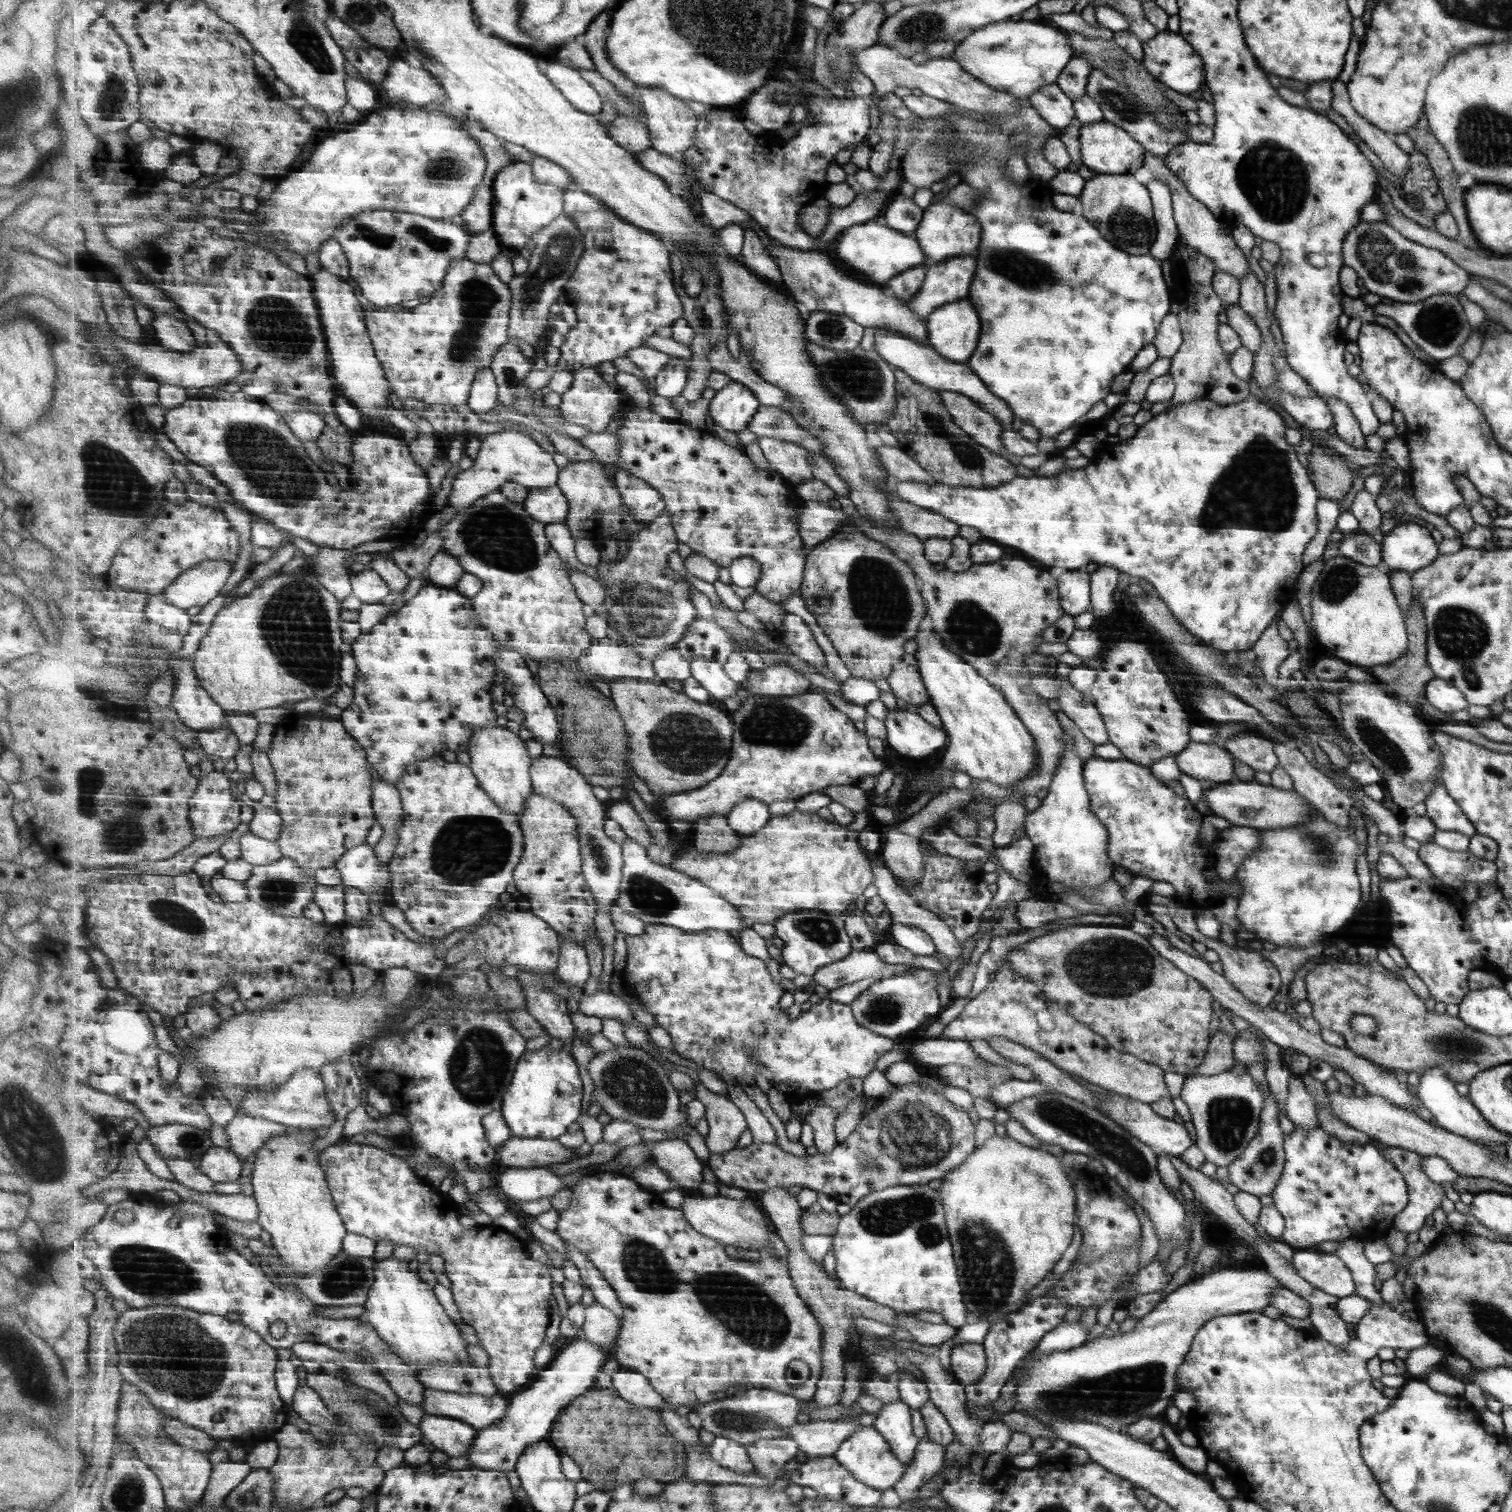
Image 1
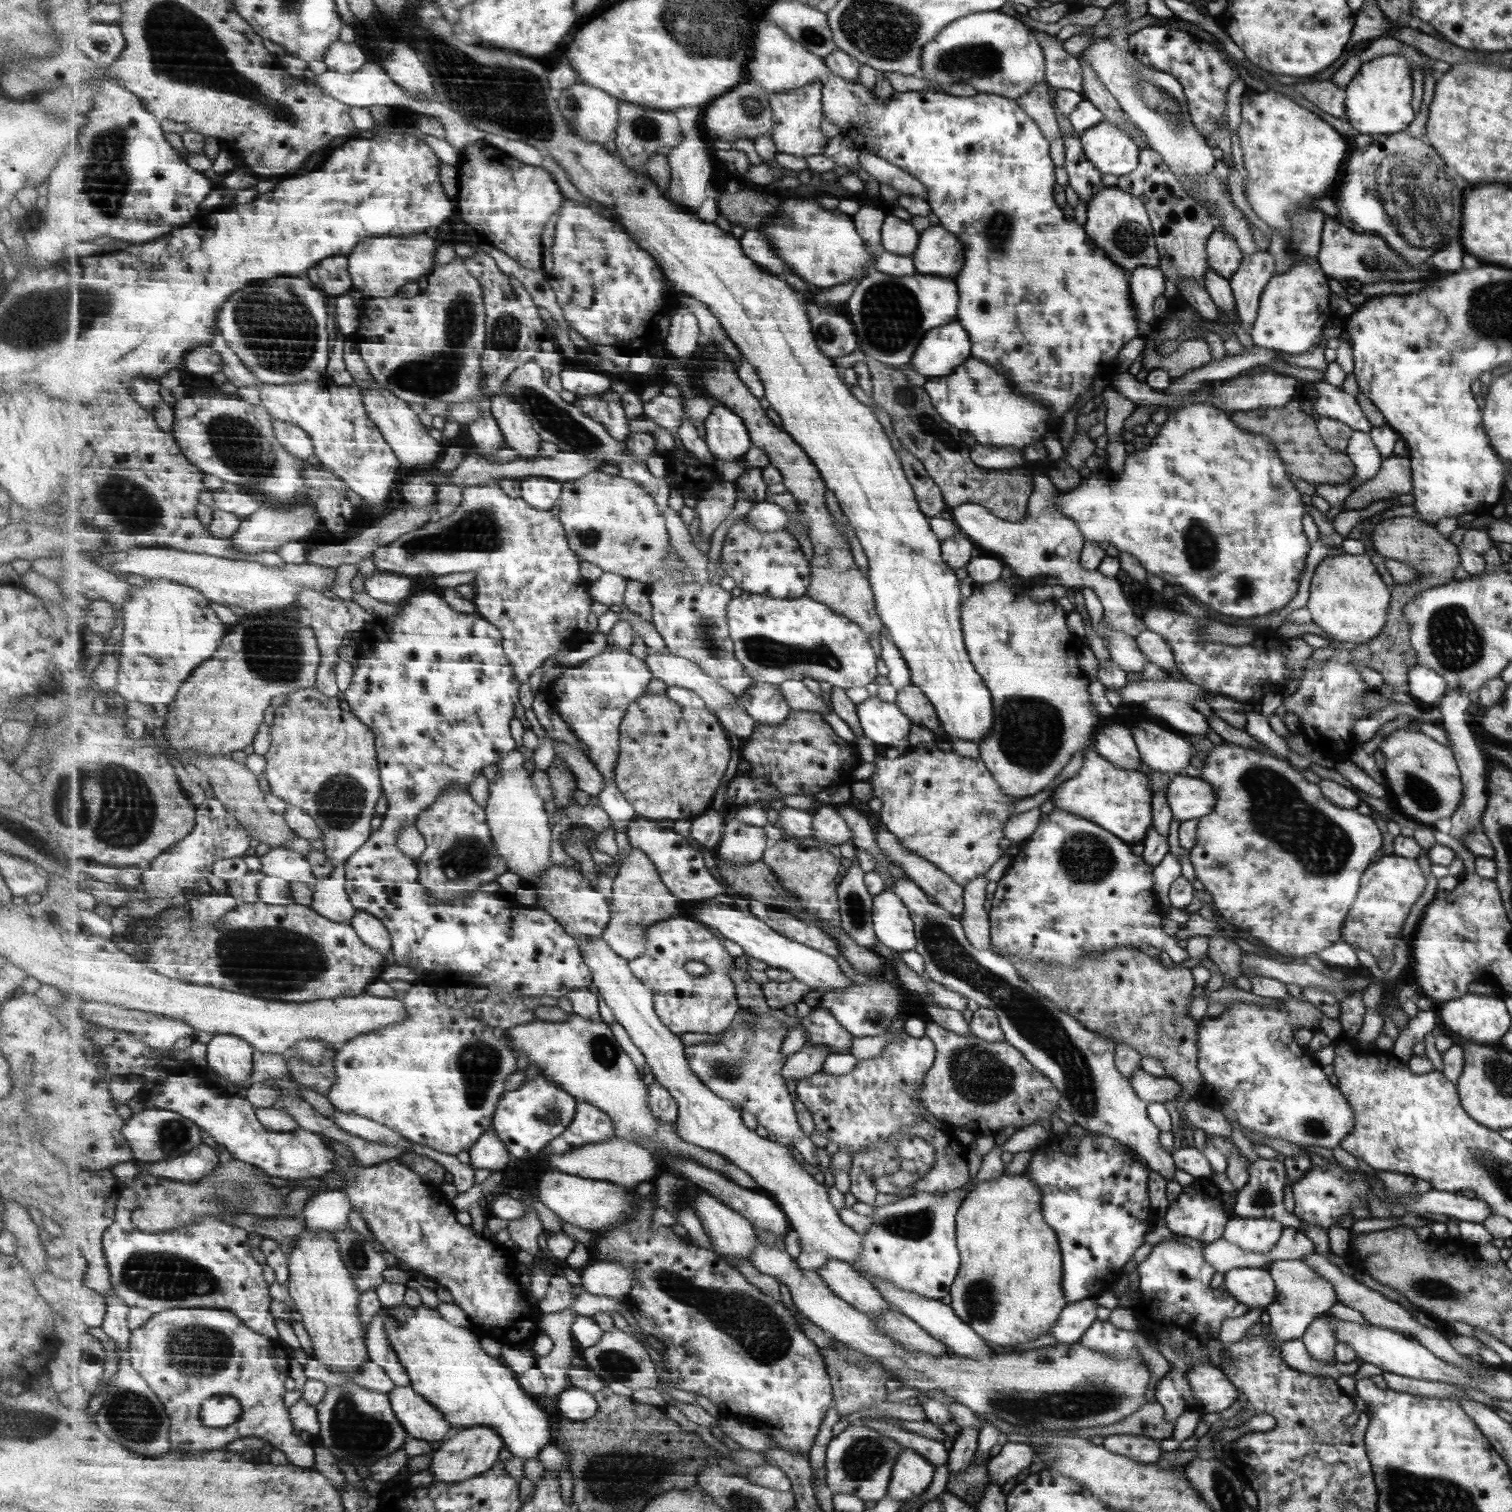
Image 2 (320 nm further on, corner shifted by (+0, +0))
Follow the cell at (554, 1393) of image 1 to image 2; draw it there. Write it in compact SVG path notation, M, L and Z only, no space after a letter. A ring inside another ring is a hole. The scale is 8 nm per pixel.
M473 1426L460 1429L460 1432L434 1452L429 1470L433 1480L441 1482L465 1482L470 1478L481 1476L499 1461L499 1452L505 1447L504 1438L490 1426Z

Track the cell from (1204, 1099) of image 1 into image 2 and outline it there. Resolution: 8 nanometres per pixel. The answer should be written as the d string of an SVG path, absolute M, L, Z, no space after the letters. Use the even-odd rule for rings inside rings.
M1143 1069L1133 1071L1128 1081L1131 1083L1132 1089L1136 1091L1137 1098L1147 1104L1150 1102L1173 1102L1179 1093L1183 1093L1182 1088L1174 1079L1167 1076L1154 1077Z

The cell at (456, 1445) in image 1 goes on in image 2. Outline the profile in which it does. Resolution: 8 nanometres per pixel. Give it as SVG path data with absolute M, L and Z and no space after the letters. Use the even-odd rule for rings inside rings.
M396 1386L389 1394L389 1399L397 1418L407 1431L408 1440L442 1441L443 1436L451 1430L452 1426L444 1414L421 1397L412 1386Z

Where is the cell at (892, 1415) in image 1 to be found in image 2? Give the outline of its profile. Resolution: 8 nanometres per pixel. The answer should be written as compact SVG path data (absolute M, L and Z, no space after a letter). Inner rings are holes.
M901 1447L893 1465L892 1478L888 1484L888 1496L902 1504L913 1496L922 1494L933 1476L934 1467L927 1459L911 1449Z

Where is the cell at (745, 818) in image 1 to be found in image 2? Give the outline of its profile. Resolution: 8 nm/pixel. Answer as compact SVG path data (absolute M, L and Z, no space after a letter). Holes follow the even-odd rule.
M731 815L726 823L723 840L714 851L714 855L715 858L721 858L733 865L749 865L762 862L765 850L765 830L745 824Z

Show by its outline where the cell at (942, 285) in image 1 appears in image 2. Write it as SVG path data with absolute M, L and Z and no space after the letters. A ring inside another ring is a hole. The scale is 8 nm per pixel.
M871 268L849 299L846 311L857 328L866 358L901 368L912 360L925 332L956 320L958 305L959 291L953 279L917 272L898 277Z

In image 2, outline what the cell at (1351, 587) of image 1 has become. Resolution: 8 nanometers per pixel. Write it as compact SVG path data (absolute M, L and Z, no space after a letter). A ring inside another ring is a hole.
M1341 553L1321 559L1314 569L1308 592L1306 607L1313 624L1334 641L1355 646L1367 644L1377 636L1391 600L1391 590L1387 590L1375 564L1365 554Z

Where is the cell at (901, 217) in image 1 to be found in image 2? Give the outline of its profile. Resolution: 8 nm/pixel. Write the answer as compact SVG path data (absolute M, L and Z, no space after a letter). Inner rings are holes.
M888 214L882 220L880 241L887 252L897 256L912 257L919 240L919 234L913 230L911 224L907 224L907 221L903 222L898 217Z

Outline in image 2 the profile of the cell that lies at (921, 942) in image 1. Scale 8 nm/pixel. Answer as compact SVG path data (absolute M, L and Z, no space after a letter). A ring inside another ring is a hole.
M891 889L873 896L873 930L876 939L896 950L911 950L916 943L908 911Z

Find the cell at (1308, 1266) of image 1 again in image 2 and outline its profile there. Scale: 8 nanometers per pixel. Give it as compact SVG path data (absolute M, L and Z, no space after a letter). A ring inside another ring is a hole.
M1299 1259L1274 1260L1268 1273L1275 1287L1274 1302L1266 1304L1264 1308L1265 1313L1269 1315L1268 1326L1273 1335L1269 1337L1271 1347L1279 1347L1287 1340L1299 1339L1313 1319L1328 1313L1328 1310L1338 1303L1331 1284Z

